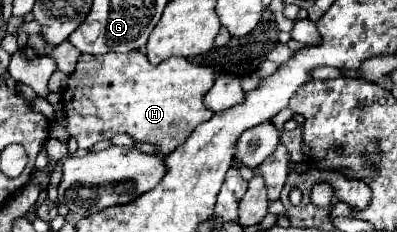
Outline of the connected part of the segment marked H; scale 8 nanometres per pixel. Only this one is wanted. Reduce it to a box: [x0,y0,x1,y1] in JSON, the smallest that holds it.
[62,51,216,157]

